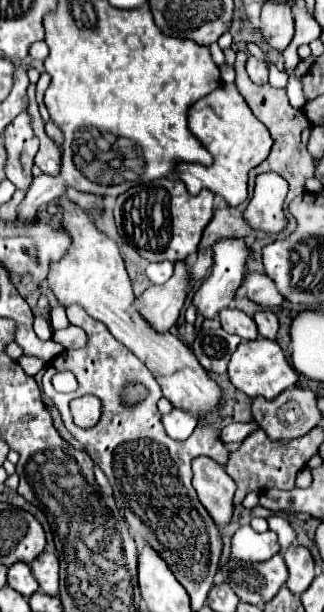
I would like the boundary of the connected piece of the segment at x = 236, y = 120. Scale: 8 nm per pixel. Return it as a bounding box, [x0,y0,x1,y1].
[175,84,273,206]

